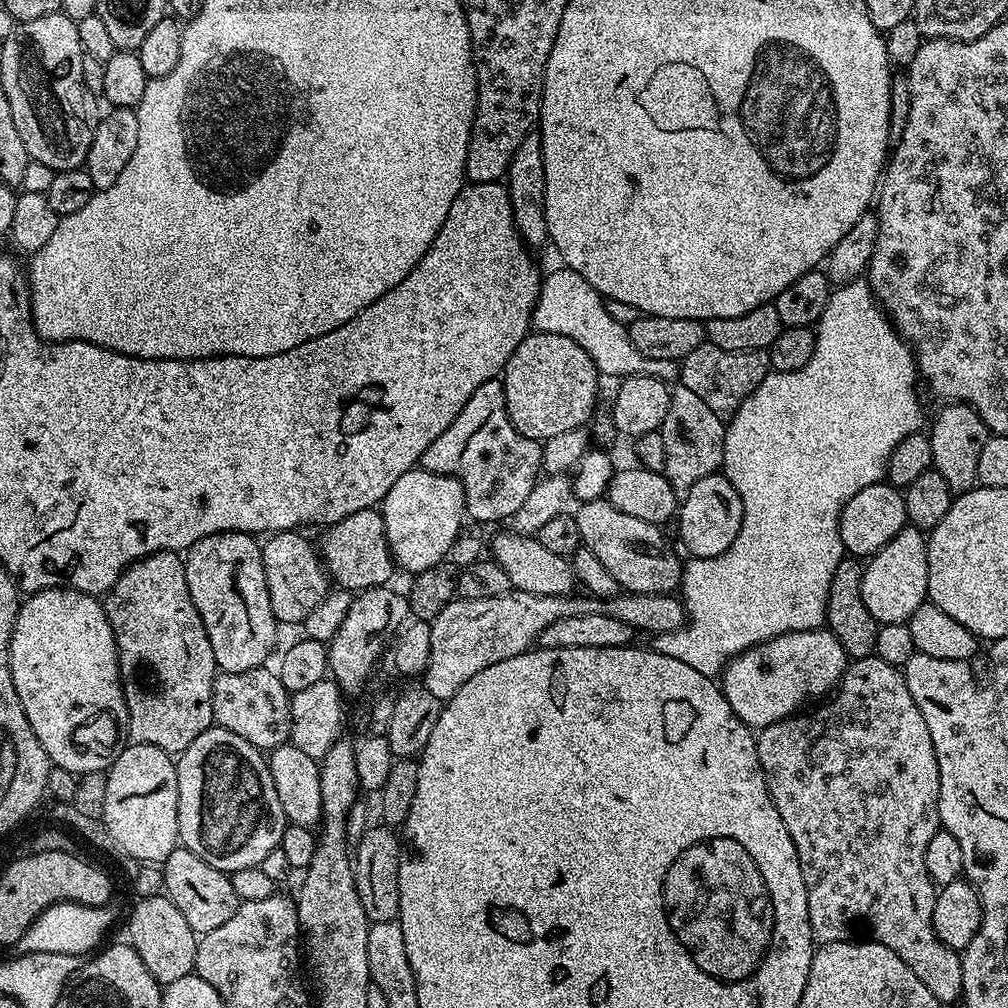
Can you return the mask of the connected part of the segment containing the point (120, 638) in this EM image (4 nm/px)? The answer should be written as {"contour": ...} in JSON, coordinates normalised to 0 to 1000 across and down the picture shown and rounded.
{"contour":[[[154,548],[134,556],[124,563],[117,577],[113,577],[101,598],[105,609],[111,607],[111,611],[119,611],[119,619],[115,619],[111,628],[115,631],[115,643],[123,643],[119,677],[123,681],[123,695],[127,701],[127,730],[136,738],[157,740],[168,748],[184,746],[196,728],[211,721],[210,682],[216,664],[212,645],[185,581],[180,549]]]}

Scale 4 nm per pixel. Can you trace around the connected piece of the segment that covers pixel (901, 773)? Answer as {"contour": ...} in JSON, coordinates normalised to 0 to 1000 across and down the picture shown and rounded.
{"contour":[[[867,649],[842,658],[837,664],[837,670],[833,672],[833,678],[824,694],[825,698],[819,699],[814,706],[808,707],[806,711],[798,710],[799,708],[787,708],[782,713],[772,715],[771,718],[753,723],[750,730],[752,756],[756,760],[762,777],[764,792],[772,808],[776,808],[776,815],[780,815],[780,823],[784,823],[784,831],[788,835],[788,843],[796,859],[796,867],[802,884],[806,932],[811,938],[814,938],[857,930],[864,933],[866,937],[879,938],[887,942],[887,946],[891,946],[891,950],[895,950],[895,954],[899,954],[899,958],[903,958],[903,962],[907,962],[911,970],[915,970],[915,978],[919,978],[919,982],[923,982],[923,986],[927,986],[927,990],[931,990],[934,997],[940,998],[947,992],[949,995],[956,987],[953,945],[947,940],[938,938],[927,923],[927,895],[931,879],[919,863],[919,839],[934,820],[931,804],[933,769],[927,748],[927,736],[923,732],[923,724],[919,724],[919,712],[915,712],[915,704],[911,704],[899,681],[896,666],[888,659],[875,657],[875,653]]]}

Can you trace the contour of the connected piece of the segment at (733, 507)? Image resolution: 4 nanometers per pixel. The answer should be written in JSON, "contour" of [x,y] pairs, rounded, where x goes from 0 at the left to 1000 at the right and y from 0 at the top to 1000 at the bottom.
{"contour":[[[717,470],[698,473],[688,478],[678,489],[673,500],[673,517],[675,516],[675,536],[679,539],[678,547],[684,553],[708,554],[720,546],[732,534],[732,526],[736,526],[736,494],[732,494],[732,486]]]}

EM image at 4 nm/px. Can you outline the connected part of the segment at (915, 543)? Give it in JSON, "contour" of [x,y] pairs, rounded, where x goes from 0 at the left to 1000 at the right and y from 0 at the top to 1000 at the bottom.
{"contour":[[[899,522],[857,560],[855,597],[873,619],[895,619],[920,595],[921,538],[914,525]]]}

